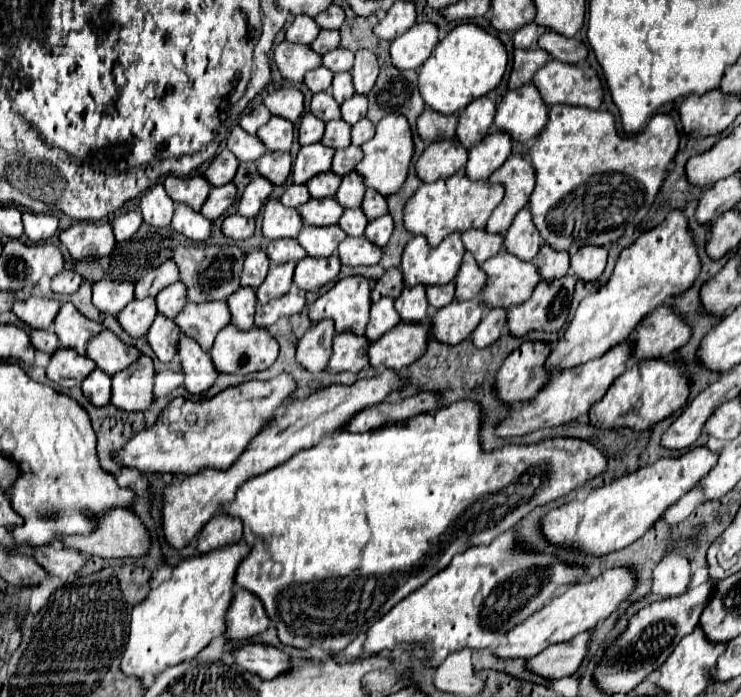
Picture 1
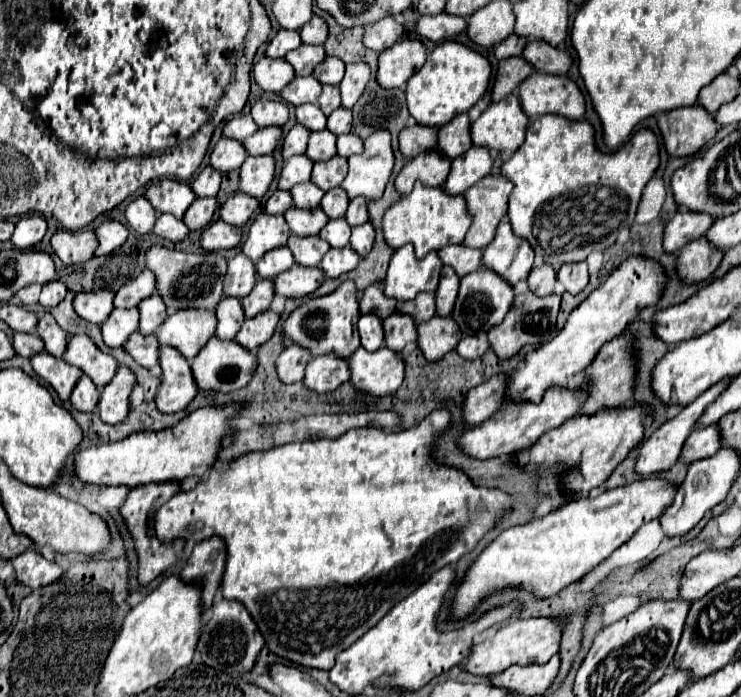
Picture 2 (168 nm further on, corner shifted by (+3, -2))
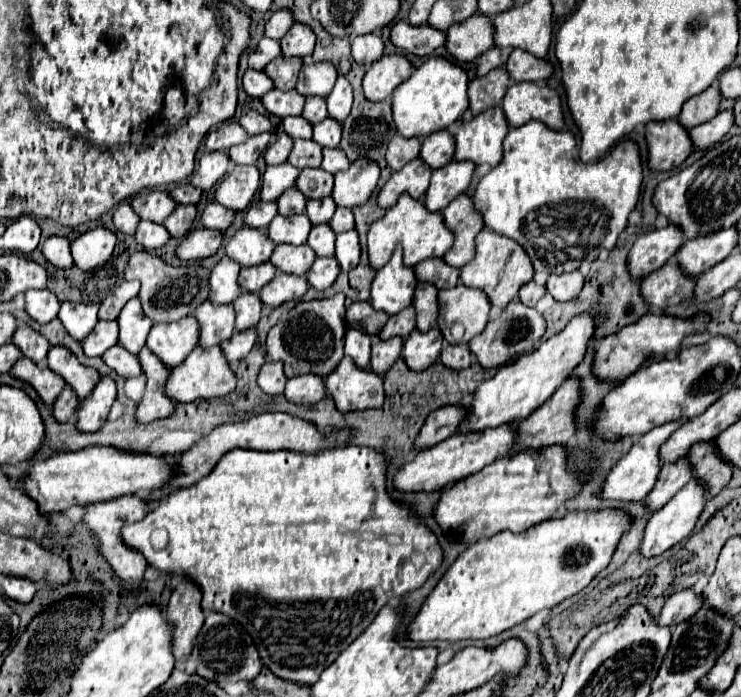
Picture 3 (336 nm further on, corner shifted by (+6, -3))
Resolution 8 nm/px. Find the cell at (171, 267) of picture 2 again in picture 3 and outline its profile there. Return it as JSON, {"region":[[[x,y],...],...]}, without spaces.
{"region":[[[137,250],[131,254],[129,264],[125,268],[127,280],[141,280],[139,300],[143,304],[145,316],[153,322],[175,322],[195,312],[209,296],[209,270],[201,264],[191,266],[173,266],[163,262],[159,256],[153,256],[145,250]]]}

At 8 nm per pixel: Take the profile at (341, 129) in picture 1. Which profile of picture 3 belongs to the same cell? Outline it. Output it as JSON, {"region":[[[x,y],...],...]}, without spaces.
{"region":[[[295,140],[293,152],[289,154],[287,162],[297,168],[321,166],[321,152],[323,152],[323,148],[317,146],[317,142],[313,142],[313,140]]]}

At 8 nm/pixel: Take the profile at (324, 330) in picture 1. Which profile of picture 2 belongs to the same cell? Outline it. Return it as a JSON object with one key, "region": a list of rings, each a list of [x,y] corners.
{"region":[[[290,345],[286,347],[280,357],[276,359],[276,373],[278,379],[282,383],[298,383],[304,379],[304,369],[308,365],[308,361],[312,359],[310,351],[298,345]]]}

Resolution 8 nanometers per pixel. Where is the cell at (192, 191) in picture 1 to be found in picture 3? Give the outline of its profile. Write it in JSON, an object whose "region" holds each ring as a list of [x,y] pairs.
{"region":[[[151,190],[151,192],[141,192],[131,200],[133,210],[139,214],[141,220],[151,220],[151,222],[165,222],[165,218],[171,216],[171,212],[177,208],[177,202],[171,198],[169,192],[161,190]]]}

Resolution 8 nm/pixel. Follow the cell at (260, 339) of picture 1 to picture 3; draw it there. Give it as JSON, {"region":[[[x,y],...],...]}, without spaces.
{"region":[[[197,346],[183,364],[171,370],[171,376],[167,380],[167,394],[175,402],[193,402],[197,398],[217,398],[233,392],[237,386],[237,376],[231,370],[229,362],[225,360],[225,354],[219,346],[201,348]]]}

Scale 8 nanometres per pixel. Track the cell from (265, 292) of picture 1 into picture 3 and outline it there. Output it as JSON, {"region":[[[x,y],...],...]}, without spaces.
{"region":[[[241,292],[241,296],[233,302],[233,306],[235,306],[235,314],[237,314],[235,330],[245,330],[245,328],[257,326],[259,318],[261,318],[261,308],[263,308],[259,294]]]}

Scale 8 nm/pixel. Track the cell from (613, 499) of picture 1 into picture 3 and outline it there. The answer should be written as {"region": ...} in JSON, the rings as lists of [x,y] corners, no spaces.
{"region":[[[621,508],[605,510],[575,510],[567,512],[563,518],[543,520],[521,534],[509,530],[493,534],[489,538],[477,540],[443,574],[435,590],[427,596],[417,618],[407,628],[407,638],[421,644],[435,640],[479,640],[495,636],[519,622],[525,622],[543,608],[555,606],[565,598],[581,592],[593,578],[611,562],[611,556],[621,540],[621,536],[631,528],[633,516]]]}

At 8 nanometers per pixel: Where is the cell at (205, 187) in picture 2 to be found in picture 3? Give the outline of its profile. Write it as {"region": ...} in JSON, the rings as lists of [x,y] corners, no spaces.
{"region":[[[181,184],[175,190],[171,190],[171,196],[179,202],[179,204],[197,204],[201,198],[203,190],[195,188],[193,184]]]}

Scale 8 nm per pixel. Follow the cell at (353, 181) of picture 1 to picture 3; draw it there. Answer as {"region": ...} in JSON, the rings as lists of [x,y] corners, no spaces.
{"region":[[[331,196],[321,198],[321,200],[309,200],[307,202],[307,216],[313,224],[325,224],[333,218],[335,212],[335,202],[331,200]]]}

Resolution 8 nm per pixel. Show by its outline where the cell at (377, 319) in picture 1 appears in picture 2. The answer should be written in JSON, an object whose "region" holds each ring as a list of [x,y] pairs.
{"region":[[[362,315],[358,319],[358,333],[360,333],[360,343],[364,345],[366,351],[376,351],[384,345],[382,321],[376,319],[376,315]]]}

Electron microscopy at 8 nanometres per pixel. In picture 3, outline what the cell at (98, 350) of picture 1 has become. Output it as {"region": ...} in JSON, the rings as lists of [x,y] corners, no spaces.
{"region":[[[57,344],[49,350],[47,362],[49,362],[49,368],[53,372],[57,372],[59,376],[63,376],[63,380],[69,386],[73,386],[73,390],[81,398],[87,398],[101,378],[101,374],[95,368],[83,366],[79,362],[79,358],[73,352],[69,352],[69,348],[65,348],[61,344]]]}

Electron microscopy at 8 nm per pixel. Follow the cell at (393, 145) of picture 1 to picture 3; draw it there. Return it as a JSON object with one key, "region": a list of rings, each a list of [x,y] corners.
{"region":[[[357,158],[347,170],[335,174],[335,188],[331,194],[335,204],[347,208],[365,204],[371,192],[375,190],[379,176],[381,176],[379,164],[367,158]]]}

